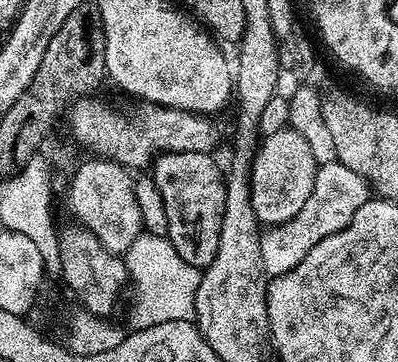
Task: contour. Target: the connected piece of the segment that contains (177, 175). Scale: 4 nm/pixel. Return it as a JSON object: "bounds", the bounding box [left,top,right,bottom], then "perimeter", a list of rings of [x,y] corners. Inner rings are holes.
{"bounds":[152,151,217,270],"perimeter":[[[173,151],[162,153],[152,158],[153,164],[153,189],[156,196],[165,193],[165,198],[159,201],[160,208],[169,205],[169,218],[163,221],[164,226],[173,225],[173,237],[168,240],[175,252],[183,249],[183,263],[193,266],[194,269],[204,270],[215,259],[217,248],[203,237],[203,229],[209,229],[209,217],[203,211],[203,215],[197,215],[193,211],[193,201],[207,201],[207,181],[197,181],[197,169],[187,169],[187,151]]]}

